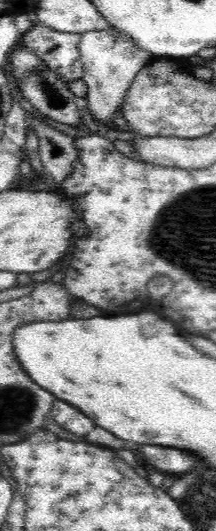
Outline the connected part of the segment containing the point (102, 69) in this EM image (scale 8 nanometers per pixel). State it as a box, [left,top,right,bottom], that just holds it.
[79,26,154,127]

